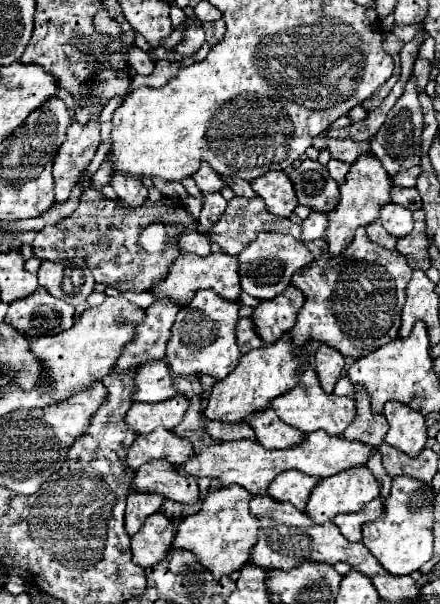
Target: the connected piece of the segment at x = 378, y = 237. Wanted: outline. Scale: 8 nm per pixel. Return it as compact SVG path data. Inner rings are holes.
M373 222L371 226L367 226L367 236L369 236L371 242L375 242L375 244L387 248L387 250L395 250L395 246L397 246L397 238L387 234L385 228L379 222Z

